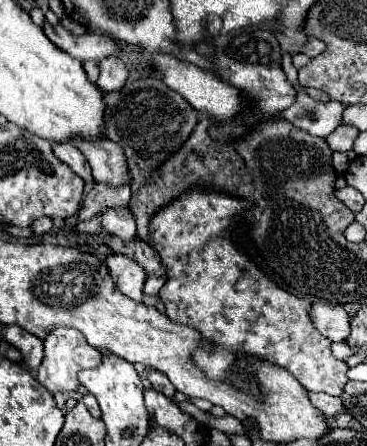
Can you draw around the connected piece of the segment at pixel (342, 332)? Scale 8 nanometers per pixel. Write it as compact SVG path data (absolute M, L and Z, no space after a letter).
M312 303L310 319L314 327L330 341L344 341L350 335L350 317L342 307Z

